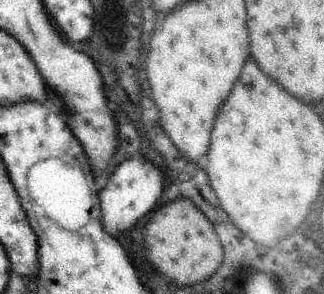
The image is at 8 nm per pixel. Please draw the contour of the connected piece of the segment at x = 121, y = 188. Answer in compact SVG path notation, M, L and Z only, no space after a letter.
M130 158L116 168L108 186L98 194L102 200L102 226L110 236L126 234L130 228L156 204L164 199L164 180L162 170L158 170L152 162L144 158Z

